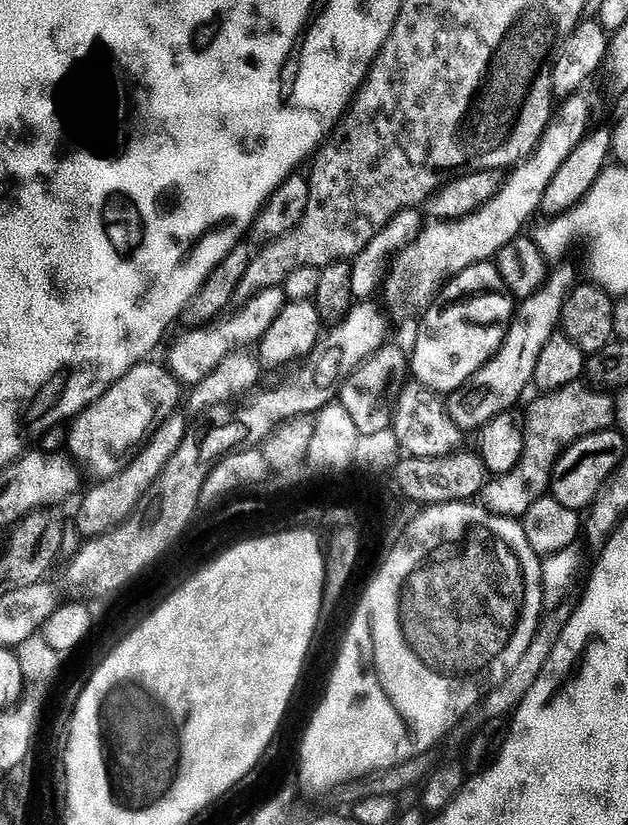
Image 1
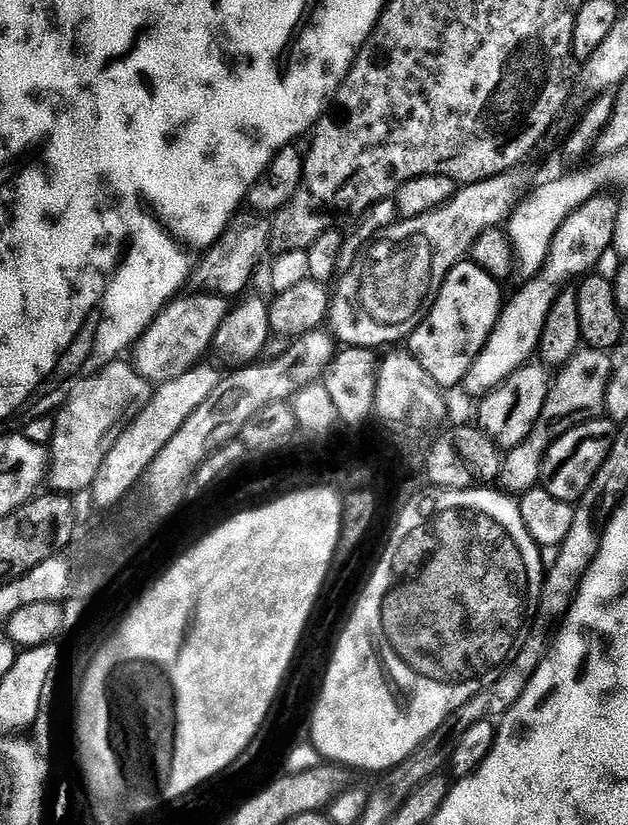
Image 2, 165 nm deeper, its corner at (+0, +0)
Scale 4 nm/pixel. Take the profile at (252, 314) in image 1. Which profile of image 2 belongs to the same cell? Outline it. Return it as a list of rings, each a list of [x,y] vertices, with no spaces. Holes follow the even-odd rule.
[[[215,291],[196,292],[193,296],[177,295],[156,315],[153,322],[134,344],[134,367],[150,382],[163,382],[182,375],[205,359],[208,347],[214,344],[219,327],[226,318],[230,304]]]

